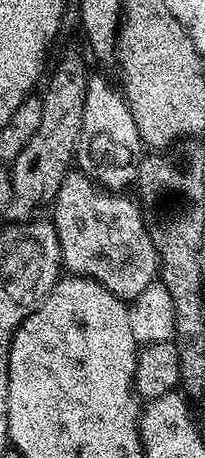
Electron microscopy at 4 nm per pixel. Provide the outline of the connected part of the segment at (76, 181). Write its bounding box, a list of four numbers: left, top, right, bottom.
[53,169,159,301]

